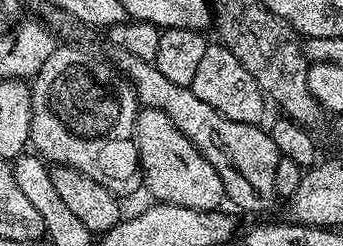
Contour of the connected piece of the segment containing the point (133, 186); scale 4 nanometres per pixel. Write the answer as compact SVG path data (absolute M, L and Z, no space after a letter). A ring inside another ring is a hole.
M58 46L54 54L46 58L46 66L42 66L30 87L32 113L28 138L35 155L43 158L49 165L73 168L86 174L86 178L94 178L94 182L106 186L118 198L141 191L140 155L136 149L136 91L111 59L104 57L103 60L84 48Z

